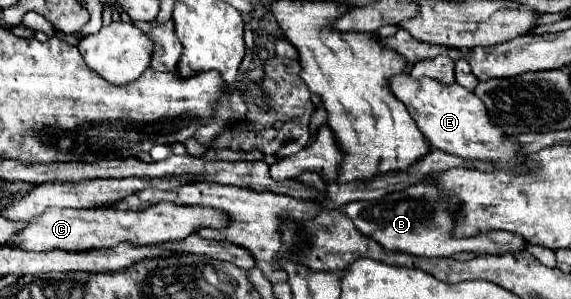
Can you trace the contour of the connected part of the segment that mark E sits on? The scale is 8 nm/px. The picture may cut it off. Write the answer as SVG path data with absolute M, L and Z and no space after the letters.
M407 72L389 78L389 86L391 92L407 106L417 128L435 148L465 160L493 162L495 168L511 170L519 162L521 154L517 154L517 146L489 122L485 104L467 88L459 84L441 84L433 78L413 78Z

